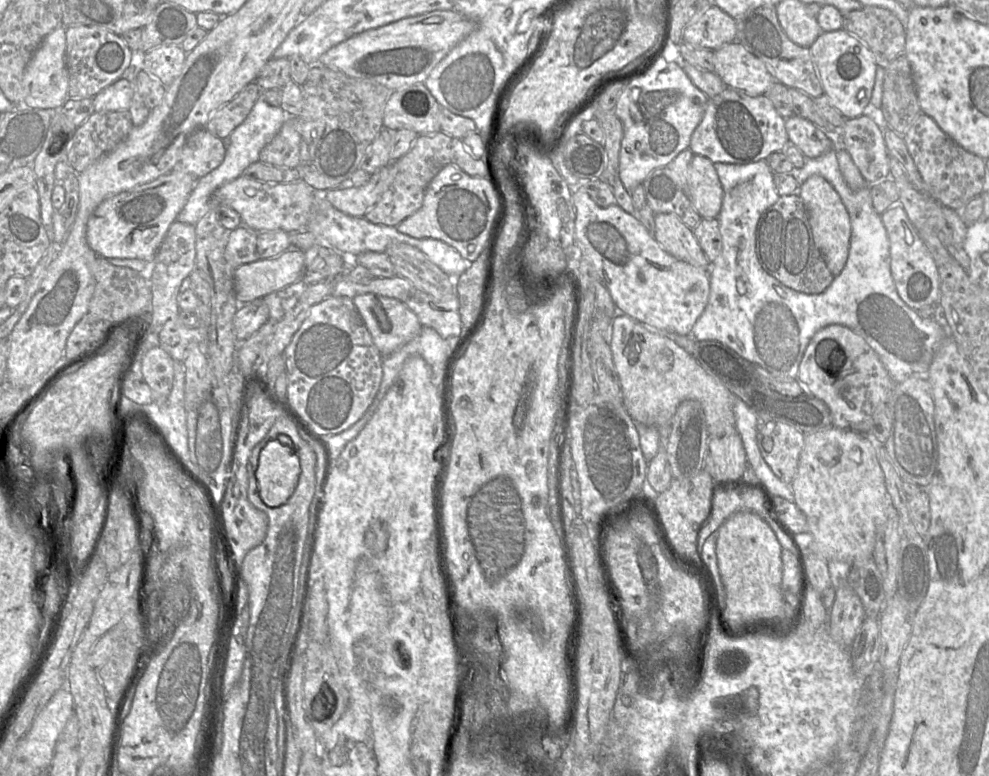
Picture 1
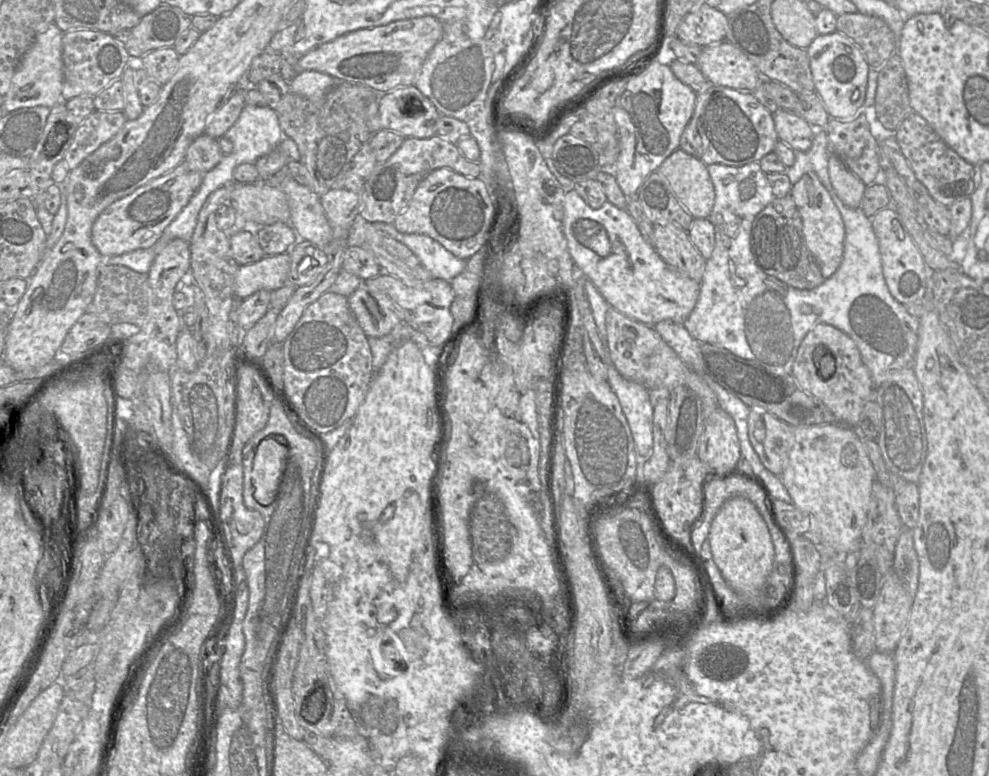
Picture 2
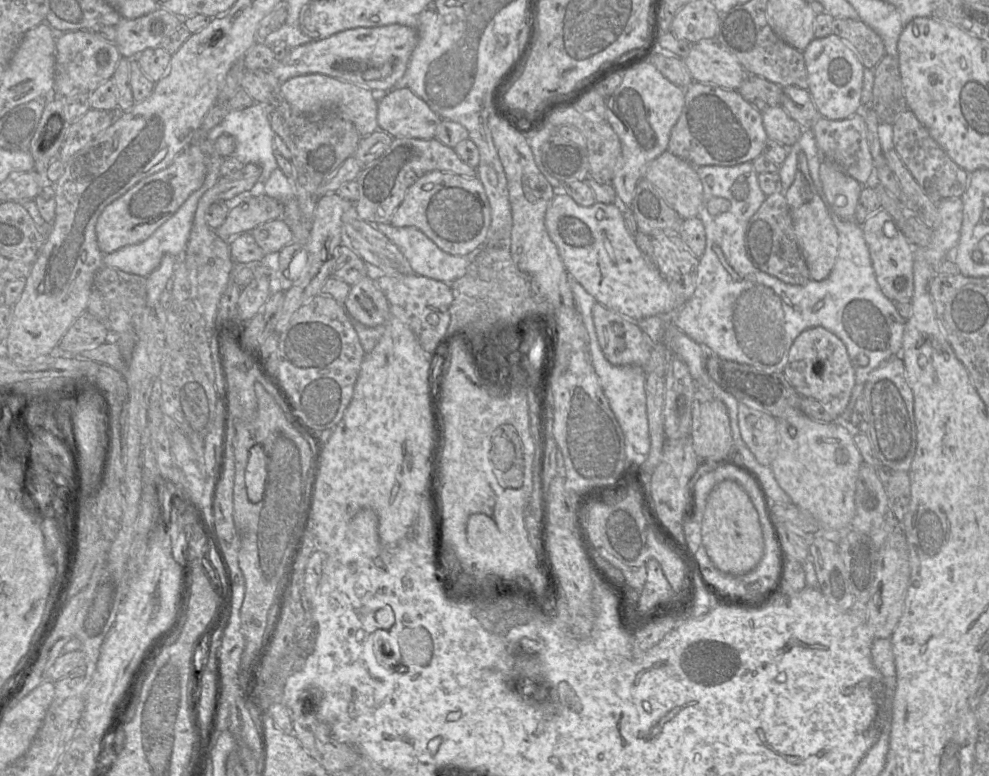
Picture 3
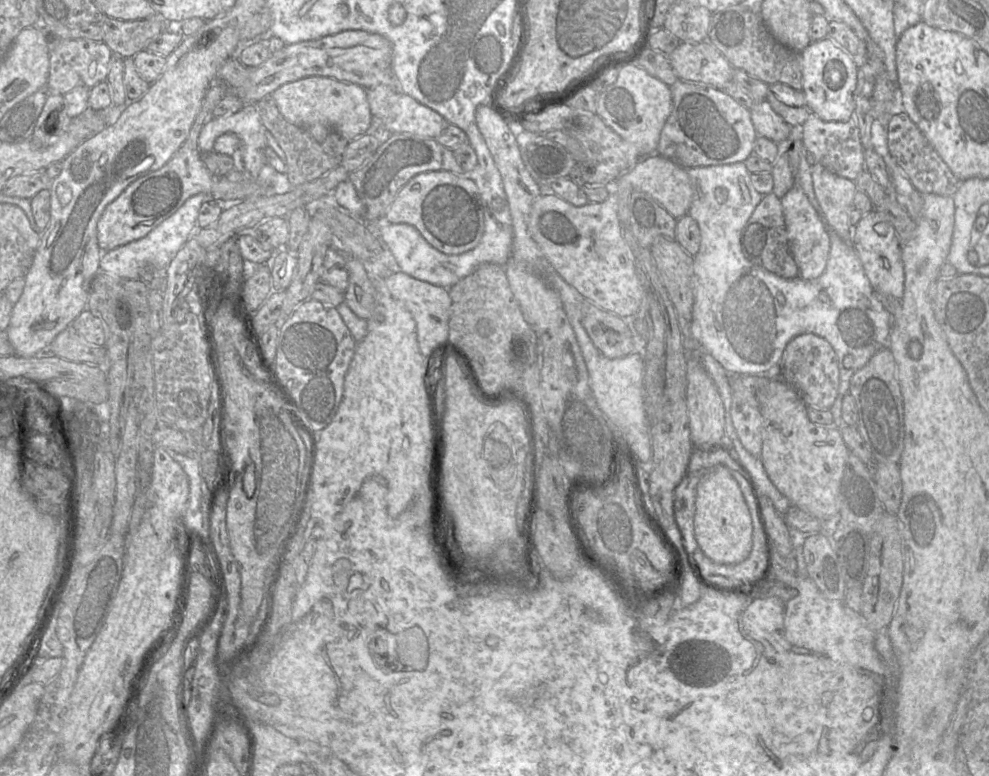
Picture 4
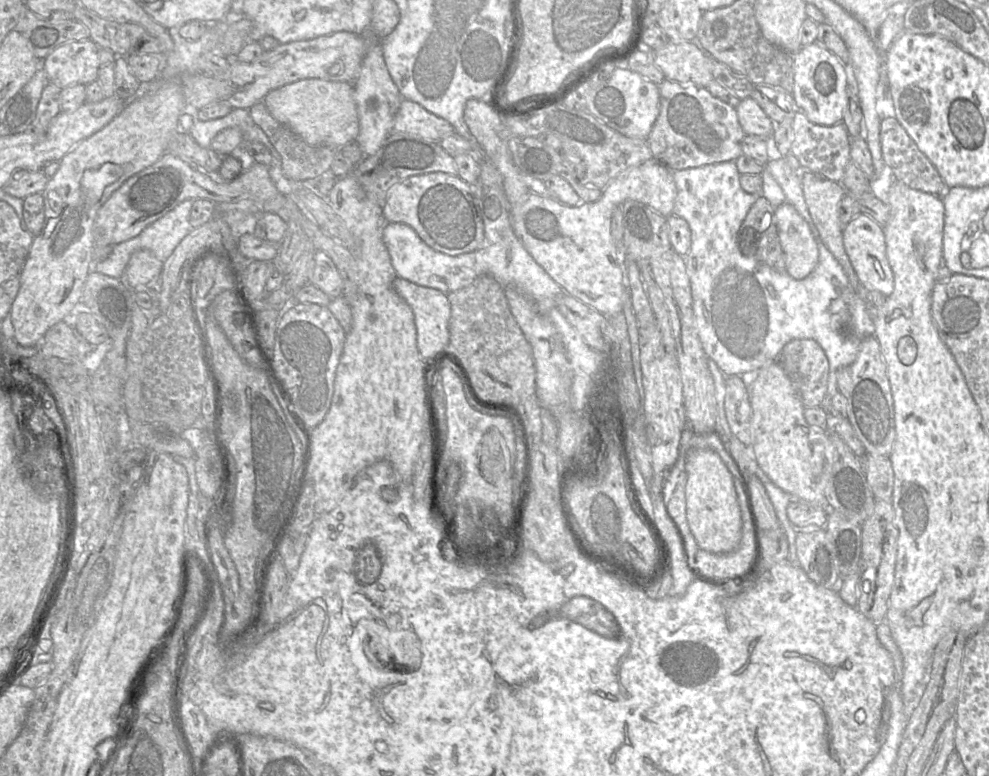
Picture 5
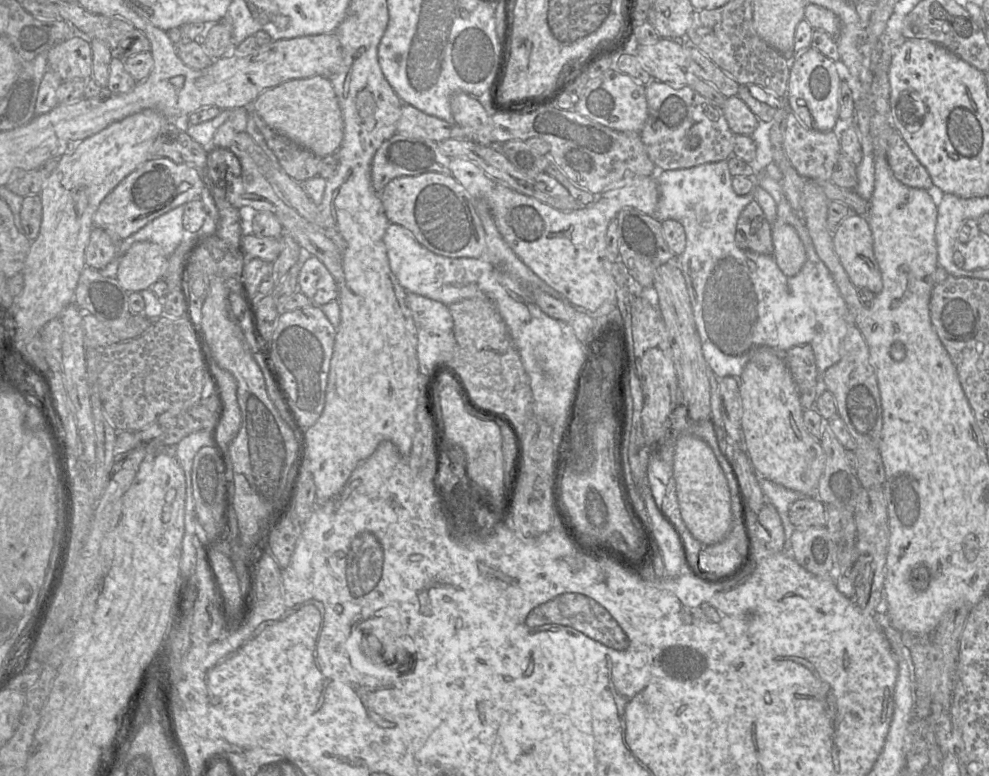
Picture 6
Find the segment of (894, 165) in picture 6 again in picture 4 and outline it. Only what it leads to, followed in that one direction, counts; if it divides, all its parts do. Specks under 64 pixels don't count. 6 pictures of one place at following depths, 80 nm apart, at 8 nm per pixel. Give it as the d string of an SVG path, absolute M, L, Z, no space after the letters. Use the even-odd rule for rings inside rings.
M905 111L893 115L887 124L887 146L889 154L902 168L913 186L921 194L951 196L956 193L962 181L958 179L941 159Z

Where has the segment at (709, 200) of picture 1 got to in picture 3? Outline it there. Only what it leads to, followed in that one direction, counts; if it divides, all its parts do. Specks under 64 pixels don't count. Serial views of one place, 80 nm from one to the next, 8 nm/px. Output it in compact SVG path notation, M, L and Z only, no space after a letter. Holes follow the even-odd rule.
M665 151L649 163L643 178L659 190L667 204L680 217L697 217L703 202L703 185L696 167Z

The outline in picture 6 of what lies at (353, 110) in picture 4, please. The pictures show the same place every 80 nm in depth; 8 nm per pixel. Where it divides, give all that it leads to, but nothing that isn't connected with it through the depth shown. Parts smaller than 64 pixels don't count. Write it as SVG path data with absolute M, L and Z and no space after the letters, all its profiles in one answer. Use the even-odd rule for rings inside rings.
M313 76L289 80L264 91L251 107L269 127L320 158L337 152L341 146L344 121L330 79Z

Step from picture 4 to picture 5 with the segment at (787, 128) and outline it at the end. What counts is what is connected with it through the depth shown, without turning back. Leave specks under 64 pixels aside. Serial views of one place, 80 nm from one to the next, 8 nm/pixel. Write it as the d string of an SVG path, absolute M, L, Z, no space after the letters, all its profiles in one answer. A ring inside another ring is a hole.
M748 97L735 107L738 121L746 135L770 137L774 122L765 114L756 101Z

